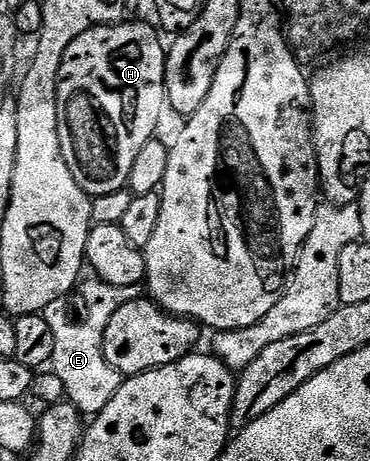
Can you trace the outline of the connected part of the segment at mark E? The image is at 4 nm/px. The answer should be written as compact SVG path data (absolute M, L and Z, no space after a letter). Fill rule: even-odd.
M100 280L92 281L80 285L81 294L79 298L72 300L72 309L67 309L64 301L58 300L48 303L43 310L55 335L50 371L59 376L64 384L66 397L85 416L100 414L123 381L123 376L107 364L102 352L101 334L105 332L111 316L123 304L140 298L143 294L141 286L117 286Z

